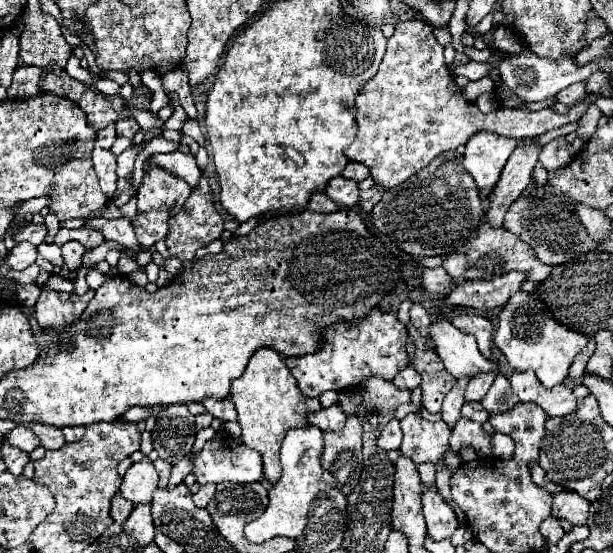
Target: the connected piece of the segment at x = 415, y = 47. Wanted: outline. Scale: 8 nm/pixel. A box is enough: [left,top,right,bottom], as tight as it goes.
[346,19,588,189]

